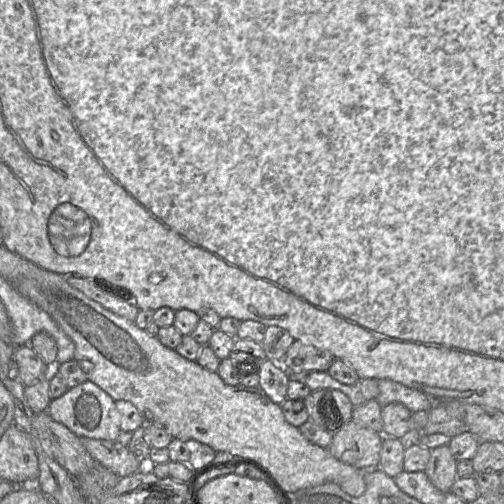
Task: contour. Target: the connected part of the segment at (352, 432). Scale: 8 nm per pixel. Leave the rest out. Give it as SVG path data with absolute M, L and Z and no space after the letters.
M349 420L333 435L328 450L339 461L360 470L377 469L383 437Z

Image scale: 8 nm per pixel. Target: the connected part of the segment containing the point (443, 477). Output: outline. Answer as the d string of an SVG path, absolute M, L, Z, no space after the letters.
M448 445L439 446L431 450L424 472L431 483L446 494L451 490L457 478L457 462Z

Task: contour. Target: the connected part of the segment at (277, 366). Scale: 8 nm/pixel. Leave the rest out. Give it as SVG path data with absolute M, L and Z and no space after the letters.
M266 359L259 365L259 387L276 404L287 399L287 388L290 377L279 362Z

